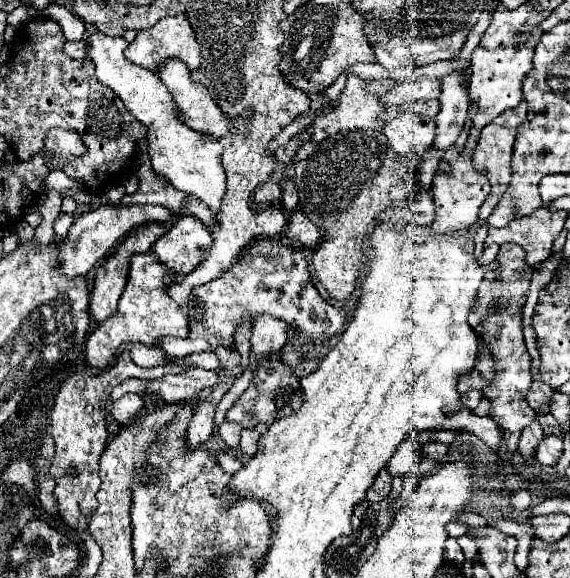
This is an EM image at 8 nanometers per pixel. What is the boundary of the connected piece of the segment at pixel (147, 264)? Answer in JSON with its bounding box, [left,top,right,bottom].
[85,255,189,369]

